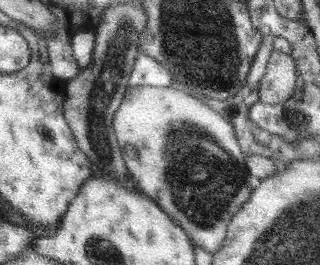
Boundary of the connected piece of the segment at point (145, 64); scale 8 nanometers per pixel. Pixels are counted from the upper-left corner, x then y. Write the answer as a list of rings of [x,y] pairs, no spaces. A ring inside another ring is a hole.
[[[138,53],[127,86],[168,87],[170,86],[170,74],[155,58]]]

